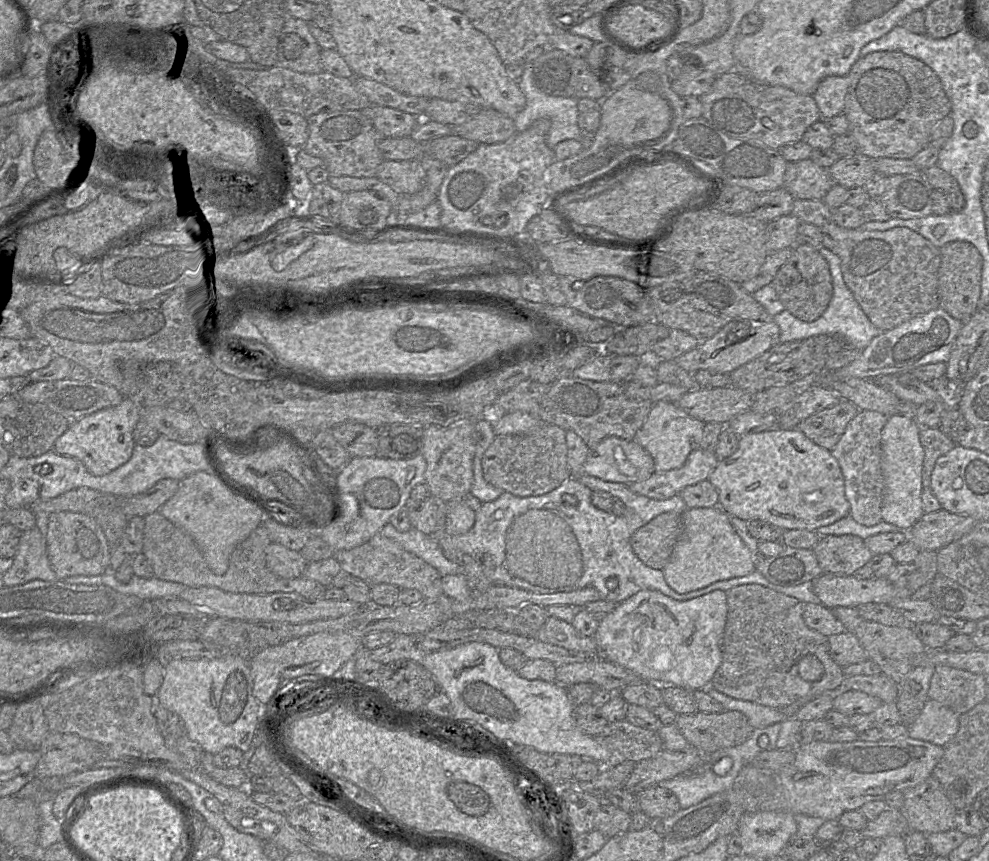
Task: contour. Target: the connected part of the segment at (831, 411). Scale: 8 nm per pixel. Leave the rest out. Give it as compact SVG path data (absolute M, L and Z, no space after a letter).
M842 399L835 406L803 420L797 426L797 430L818 446L831 452L845 432L848 423L859 411L853 403Z

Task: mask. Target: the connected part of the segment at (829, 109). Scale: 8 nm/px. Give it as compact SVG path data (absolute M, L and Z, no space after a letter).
M828 76L818 85L813 98L822 119L844 113L845 98L848 92L847 76Z

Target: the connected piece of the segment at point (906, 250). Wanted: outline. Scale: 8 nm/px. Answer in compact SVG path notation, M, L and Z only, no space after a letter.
M833 221L819 227L823 246L841 260L847 287L869 318L881 331L891 330L911 318L939 307L939 248L907 227L885 231L844 228Z

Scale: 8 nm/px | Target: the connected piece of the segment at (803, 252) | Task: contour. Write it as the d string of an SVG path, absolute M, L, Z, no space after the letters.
M797 243L792 247L790 257L780 267L771 284L785 309L804 322L814 322L820 318L833 295L832 276L828 262L817 248L803 243Z

